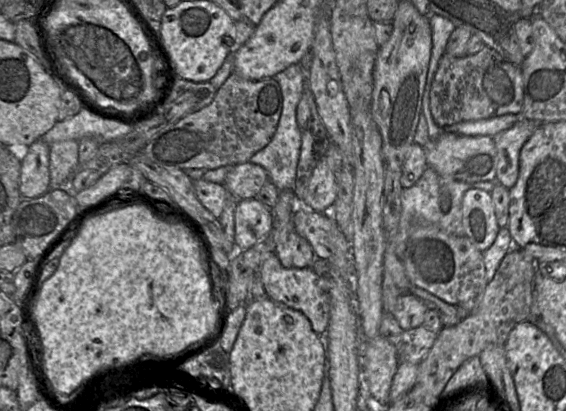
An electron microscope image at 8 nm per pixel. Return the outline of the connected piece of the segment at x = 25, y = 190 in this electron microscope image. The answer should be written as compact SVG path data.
M42 139L22 153L19 190L24 199L40 197L50 190L49 154L50 146Z

